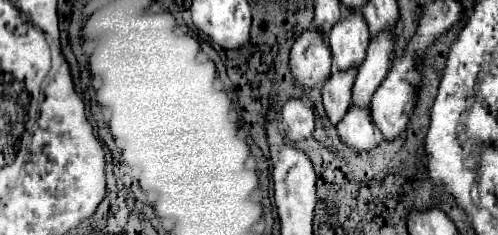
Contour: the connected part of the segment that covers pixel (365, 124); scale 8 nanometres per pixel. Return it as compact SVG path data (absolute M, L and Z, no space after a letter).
M350 105L346 115L340 119L338 135L342 141L356 151L368 151L370 147L376 147L376 125L372 121L368 107Z

